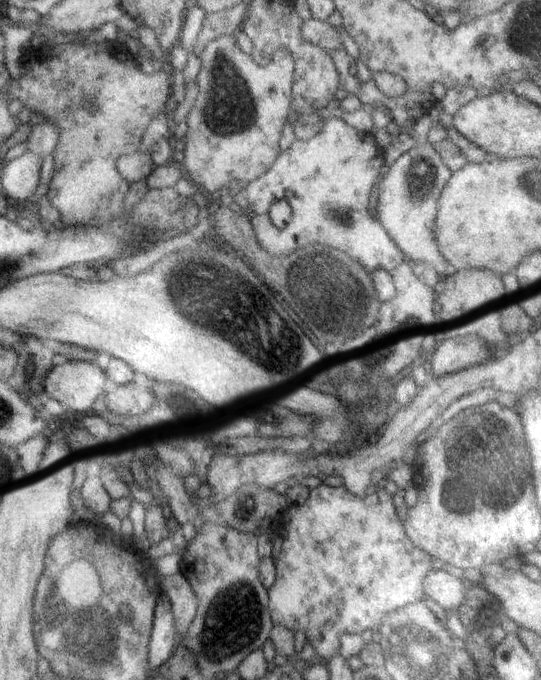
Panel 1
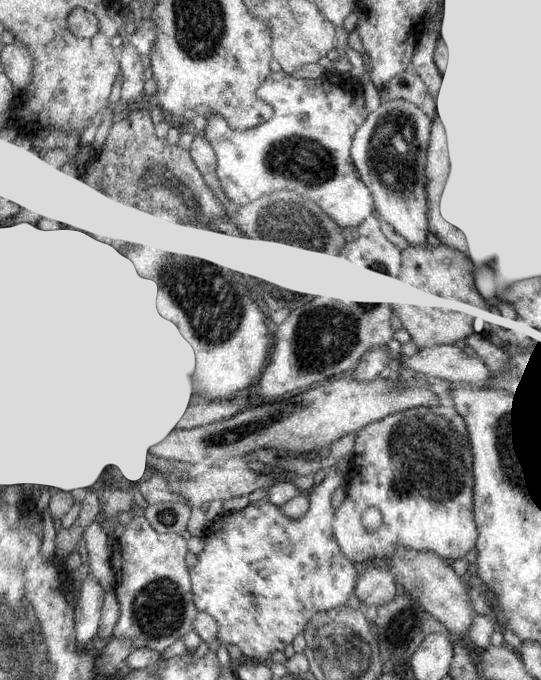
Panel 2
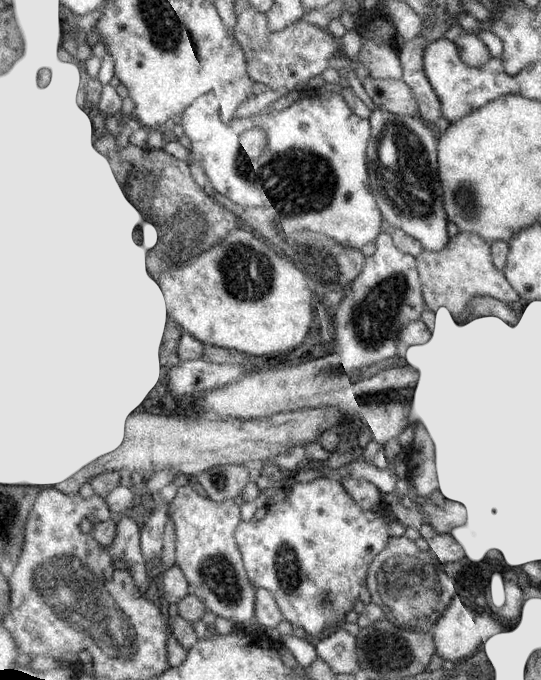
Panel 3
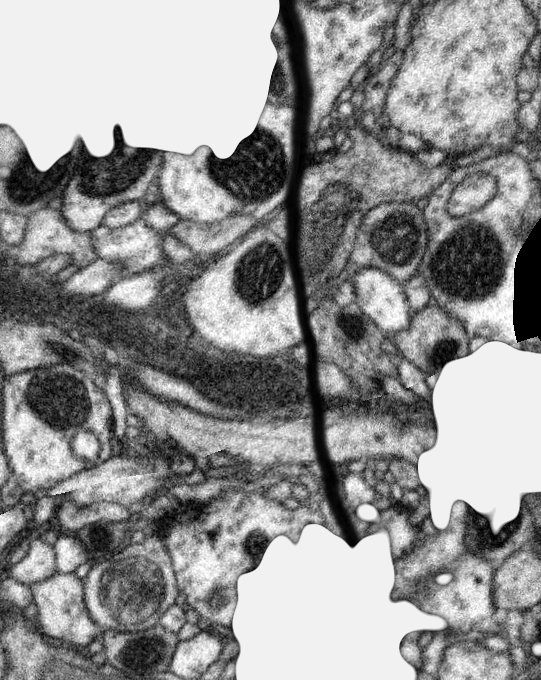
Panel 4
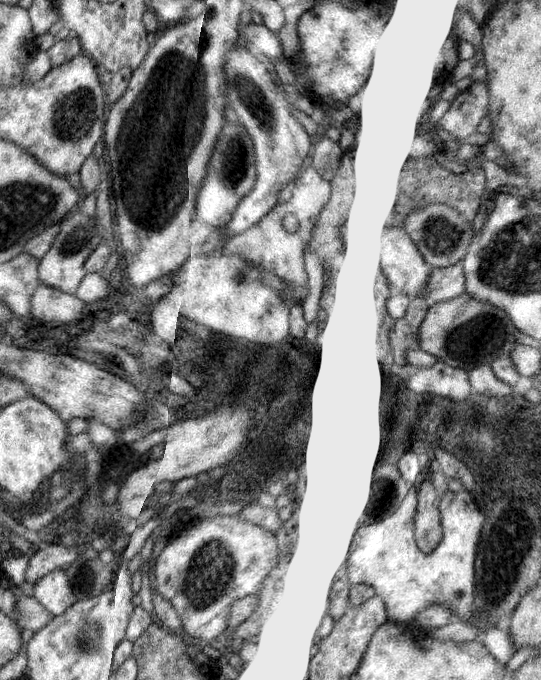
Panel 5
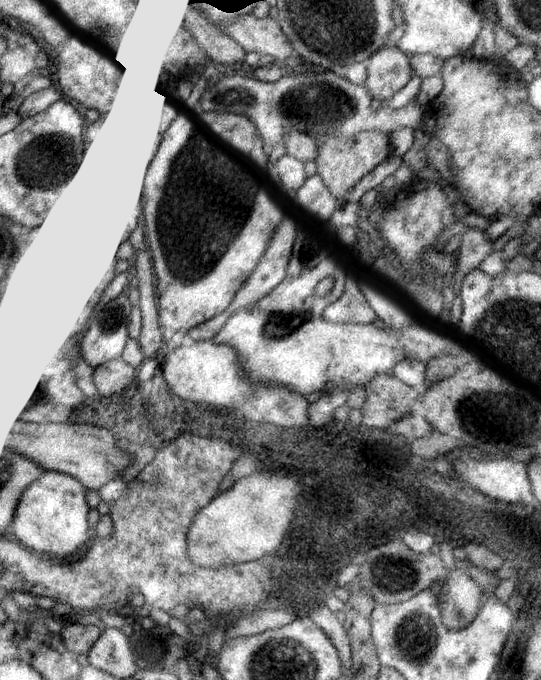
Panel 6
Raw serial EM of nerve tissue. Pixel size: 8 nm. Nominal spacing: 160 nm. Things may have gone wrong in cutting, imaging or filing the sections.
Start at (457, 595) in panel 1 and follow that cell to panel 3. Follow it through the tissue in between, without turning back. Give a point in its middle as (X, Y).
(445, 549)

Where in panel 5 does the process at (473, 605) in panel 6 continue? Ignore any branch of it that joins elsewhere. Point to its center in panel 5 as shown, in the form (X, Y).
(429, 530)

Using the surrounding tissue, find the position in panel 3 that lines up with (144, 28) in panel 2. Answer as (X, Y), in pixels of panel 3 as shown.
(115, 45)

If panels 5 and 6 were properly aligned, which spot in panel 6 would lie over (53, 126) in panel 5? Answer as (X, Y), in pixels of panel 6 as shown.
(26, 166)

